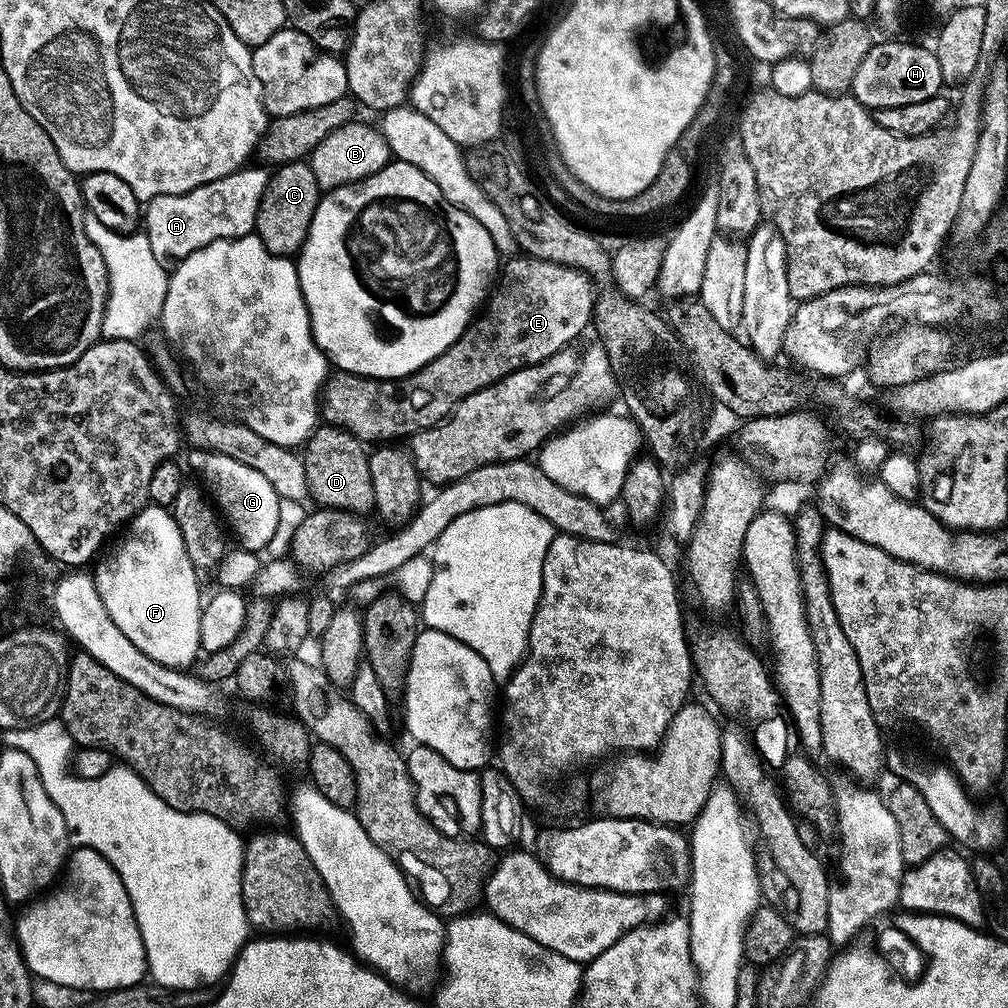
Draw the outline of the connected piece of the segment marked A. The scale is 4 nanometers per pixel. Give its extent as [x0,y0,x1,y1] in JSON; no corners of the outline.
[146,167,269,262]

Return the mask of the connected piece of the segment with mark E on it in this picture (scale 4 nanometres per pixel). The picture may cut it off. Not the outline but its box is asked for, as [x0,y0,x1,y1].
[321,254,598,444]

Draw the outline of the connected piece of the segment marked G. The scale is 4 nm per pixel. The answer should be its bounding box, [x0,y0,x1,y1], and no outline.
[188,449,281,554]

